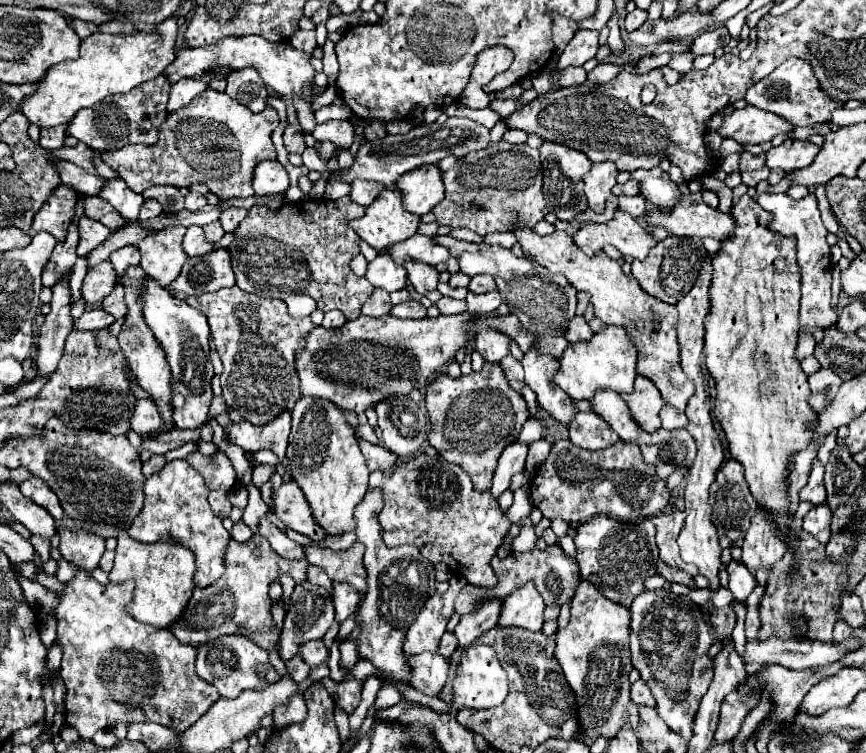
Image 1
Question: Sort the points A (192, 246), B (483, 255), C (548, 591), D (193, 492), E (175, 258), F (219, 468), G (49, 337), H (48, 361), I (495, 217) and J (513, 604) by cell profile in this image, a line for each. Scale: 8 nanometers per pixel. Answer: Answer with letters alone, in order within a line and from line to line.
A
B
C
D
E
F
G H
I
J

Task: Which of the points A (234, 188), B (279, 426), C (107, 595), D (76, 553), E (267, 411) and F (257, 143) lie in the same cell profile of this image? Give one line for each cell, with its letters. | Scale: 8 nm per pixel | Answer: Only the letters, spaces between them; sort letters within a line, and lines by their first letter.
A F
B
C
D
E

